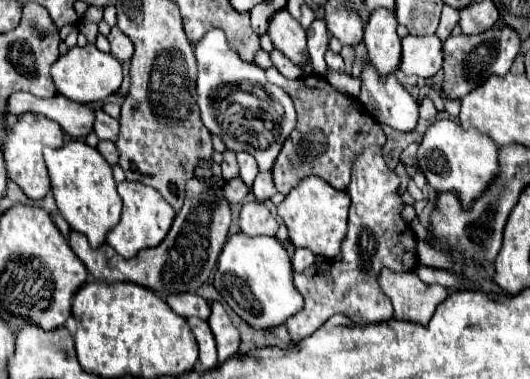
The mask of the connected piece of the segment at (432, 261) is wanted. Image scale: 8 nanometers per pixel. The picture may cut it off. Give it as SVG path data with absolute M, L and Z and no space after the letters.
M418 237L417 258L421 264L439 270L448 270L452 264L451 258L445 254L435 251Z

